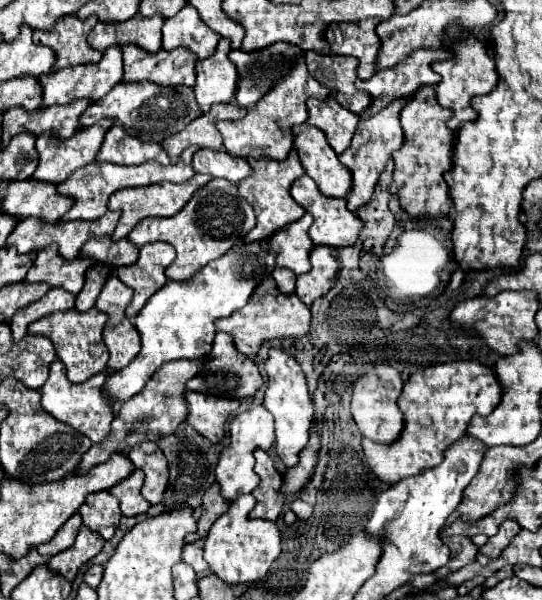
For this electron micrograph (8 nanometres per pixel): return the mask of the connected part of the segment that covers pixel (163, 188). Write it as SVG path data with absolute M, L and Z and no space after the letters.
M195 175L193 179L185 181L185 183L155 183L149 187L129 187L129 189L121 189L117 193L111 195L109 199L109 209L111 211L121 211L121 219L117 223L117 229L113 233L113 241L119 241L123 237L129 235L129 231L145 217L171 217L173 213L179 213L189 199L193 197L193 193L203 187L205 183L209 183L213 177L211 175Z

